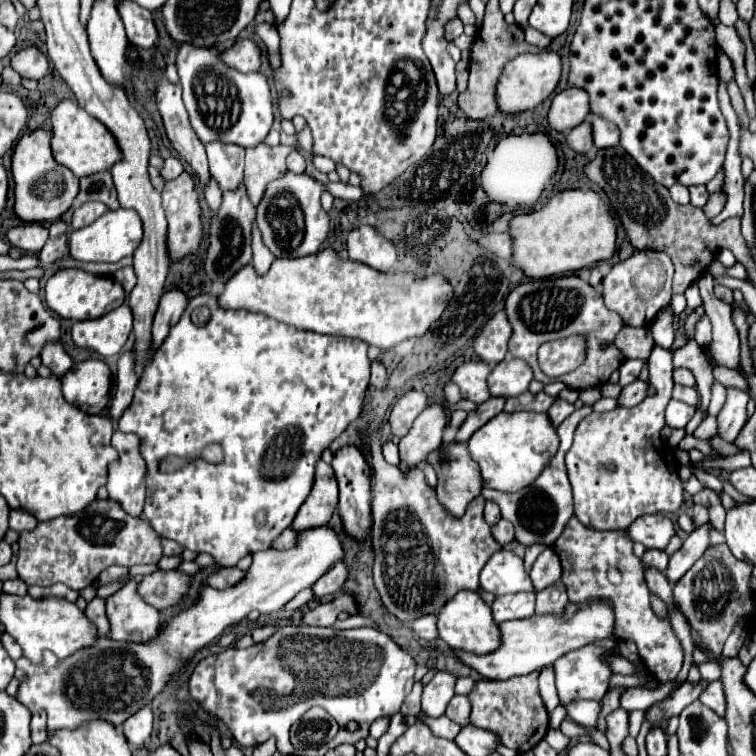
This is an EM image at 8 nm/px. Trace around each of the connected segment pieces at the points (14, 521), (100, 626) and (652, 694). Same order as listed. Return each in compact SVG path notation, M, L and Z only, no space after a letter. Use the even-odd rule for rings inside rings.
M11 510L9 512L9 526L17 532L33 530L37 526L37 518L33 518L31 514L25 514L23 510Z
M93 598L91 602L87 602L85 616L89 618L89 622L93 622L93 626L97 626L97 632L101 636L109 636L109 622L105 616L105 600L103 598Z
M675 680L669 684L661 684L659 690L645 690L645 688L625 688L621 694L621 708L625 708L627 712L631 710L641 710L645 712L647 708L651 708L653 704L659 704L667 698L667 694L671 692L671 688L675 686Z

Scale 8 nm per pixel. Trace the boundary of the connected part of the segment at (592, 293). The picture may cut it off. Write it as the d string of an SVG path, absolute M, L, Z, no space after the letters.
M555 276L555 278L541 278L519 284L517 288L511 290L511 294L505 300L505 314L513 328L509 340L511 356L525 360L531 366L535 380L543 384L549 384L551 378L545 376L537 366L537 348L549 340L565 338L579 332L587 336L587 360L583 362L583 366L579 366L575 372L557 378L571 390L585 390L607 384L609 376L625 360L619 348L613 344L617 332L623 326L621 316L617 312L607 310L601 294L579 276Z

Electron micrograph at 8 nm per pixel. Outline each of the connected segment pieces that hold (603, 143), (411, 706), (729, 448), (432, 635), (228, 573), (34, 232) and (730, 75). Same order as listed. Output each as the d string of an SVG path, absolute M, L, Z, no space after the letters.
M593 116L591 122L593 122L593 142L595 142L595 148L605 150L609 146L617 146L619 144L621 132L617 130L617 126L613 126L613 122L601 120L597 116Z
M415 682L411 694L405 698L405 702L401 706L403 714L413 714L413 716L419 714L419 710L421 710L421 690L423 690L423 684Z
M719 436L709 438L709 444L711 444L711 446L713 446L717 452L721 452L721 454L725 454L725 456L731 456L731 454L735 454L735 452L737 452L737 448L735 448L733 444L723 442Z
M421 616L411 622L413 632L423 638L423 640L435 640L437 638L437 628L435 628L435 616Z
M217 568L215 572L211 572L205 580L207 586L213 588L227 588L233 586L235 582L239 582L245 576L245 572L241 572L239 568Z
M19 224L9 228L7 232L9 244L23 252L39 252L47 242L47 238L49 238L49 232L43 224Z
M719 52L717 54L717 74L719 78L729 84L731 80L735 80L735 70L733 70L733 62L731 58L725 54L725 52Z

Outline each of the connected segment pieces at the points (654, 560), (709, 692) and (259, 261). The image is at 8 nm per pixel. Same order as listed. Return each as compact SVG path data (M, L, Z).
M645 550L643 558L641 558L641 564L643 564L643 570L659 570L663 572L667 568L667 562L669 562L669 556L663 552L663 550Z
M715 680L715 682L709 684L709 688L701 694L701 702L707 708L711 708L713 712L717 712L721 718L725 716L725 690L723 690L723 686L721 686L719 680Z
M253 226L253 262L251 262L253 268L257 270L257 274L265 274L273 264L273 260L275 260L275 256L265 248L257 226Z

